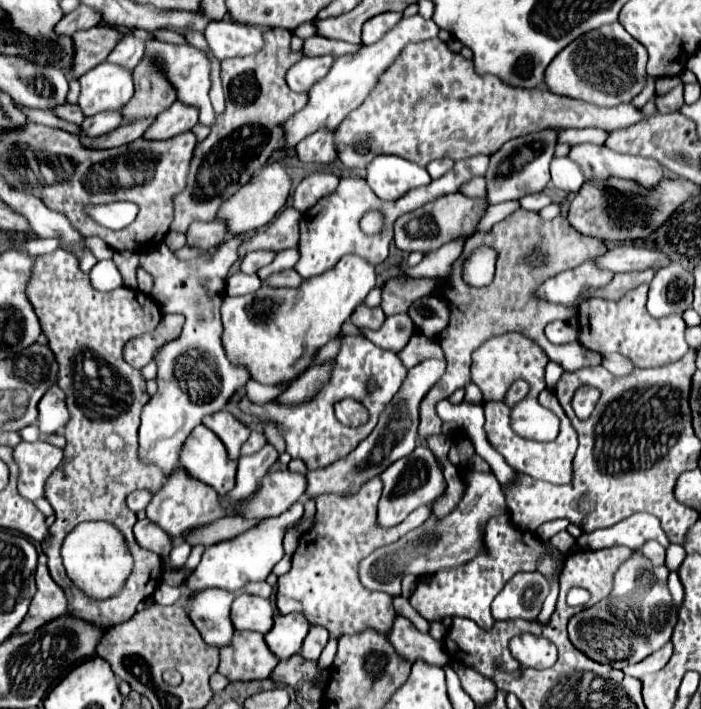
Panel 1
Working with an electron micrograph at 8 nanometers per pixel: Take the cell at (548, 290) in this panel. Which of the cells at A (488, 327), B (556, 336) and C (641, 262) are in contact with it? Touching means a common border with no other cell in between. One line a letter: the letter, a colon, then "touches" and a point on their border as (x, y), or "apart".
A: touches (577, 296)
B: apart
C: touches (604, 267)

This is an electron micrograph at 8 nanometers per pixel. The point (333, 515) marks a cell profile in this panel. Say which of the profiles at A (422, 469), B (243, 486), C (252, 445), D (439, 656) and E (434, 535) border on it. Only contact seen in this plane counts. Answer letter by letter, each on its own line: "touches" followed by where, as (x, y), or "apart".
A: touches (377, 509)
B: apart
C: apart
D: touches (391, 624)
E: touches (383, 546)

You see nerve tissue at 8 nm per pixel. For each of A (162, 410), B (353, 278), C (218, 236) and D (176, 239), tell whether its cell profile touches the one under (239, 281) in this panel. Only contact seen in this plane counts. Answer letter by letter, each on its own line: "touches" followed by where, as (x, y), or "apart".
A: touches (225, 284)
B: touches (244, 294)
C: apart
D: apart

